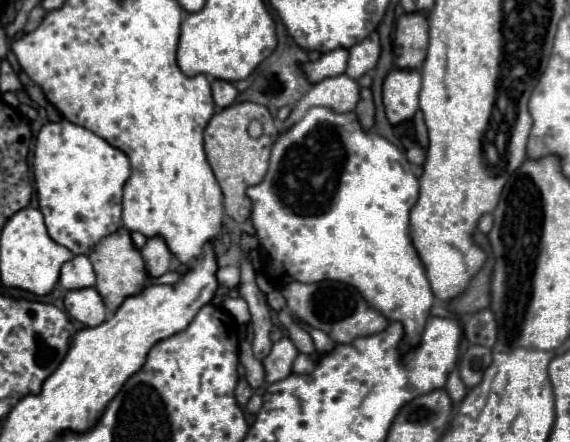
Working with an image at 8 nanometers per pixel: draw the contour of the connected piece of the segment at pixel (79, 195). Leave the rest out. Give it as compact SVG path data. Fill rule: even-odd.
M68 119L46 123L36 139L34 149L34 179L38 189L38 201L40 211L46 219L48 235L68 247L74 255L88 253L94 243L98 243L102 237L114 233L122 225L122 187L130 177L130 161L124 151L112 147L102 137L94 135L82 125L76 125Z

